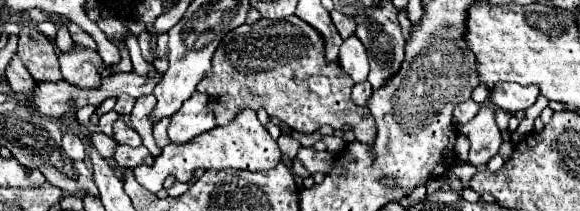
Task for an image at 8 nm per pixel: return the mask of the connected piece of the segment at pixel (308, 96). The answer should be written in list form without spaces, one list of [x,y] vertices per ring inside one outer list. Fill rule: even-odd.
[[[289,16],[285,20],[261,18],[255,24],[243,24],[241,28],[229,32],[217,46],[217,52],[213,54],[213,68],[203,76],[197,90],[205,92],[211,98],[209,108],[213,108],[219,126],[225,126],[231,120],[235,120],[241,110],[263,108],[269,116],[283,120],[289,128],[297,132],[311,134],[325,124],[333,126],[335,130],[349,126],[359,142],[373,144],[377,126],[369,108],[359,108],[351,102],[349,94],[353,84],[355,82],[349,80],[349,76],[345,76],[339,64],[329,64],[325,60],[325,40],[321,40],[321,34],[317,34],[317,30],[311,28],[311,24],[299,20],[299,16]]]

